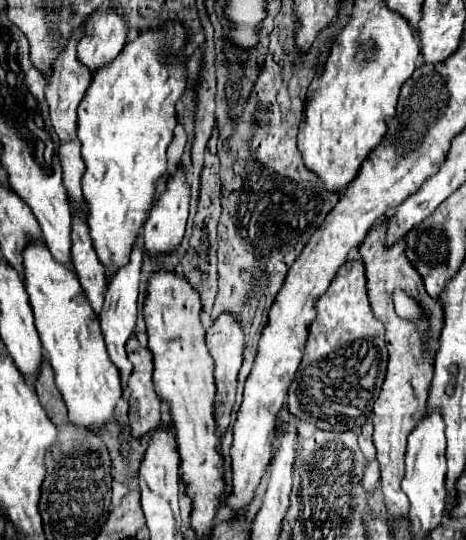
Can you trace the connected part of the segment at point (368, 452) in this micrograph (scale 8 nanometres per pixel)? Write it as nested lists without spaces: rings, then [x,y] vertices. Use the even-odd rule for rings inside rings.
[[[368,420],[363,426],[362,431],[358,437],[358,445],[366,457],[367,460],[373,460],[376,458],[376,449],[372,442],[373,434],[373,423],[371,420]]]

